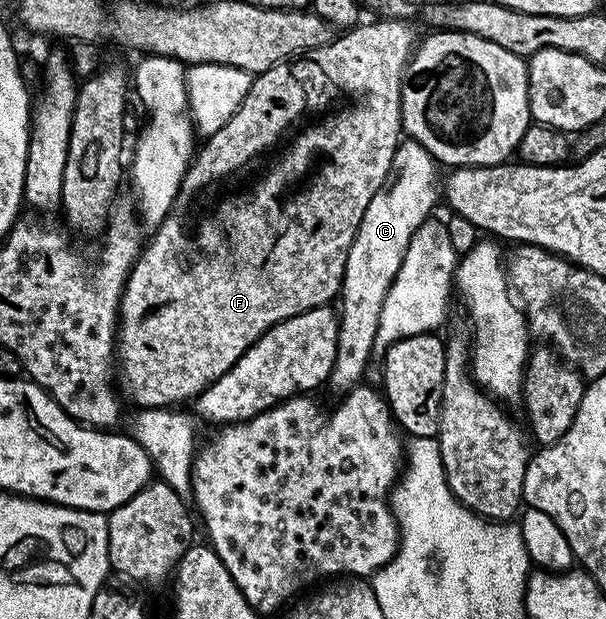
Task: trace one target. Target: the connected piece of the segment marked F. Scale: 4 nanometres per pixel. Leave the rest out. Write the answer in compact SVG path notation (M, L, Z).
M377 18L371 25L358 23L355 27L346 29L342 34L336 35L328 44L322 44L290 60L282 60L279 64L274 64L272 68L258 73L252 79L249 90L245 94L241 106L233 114L233 118L229 118L229 122L225 122L225 126L221 126L221 130L217 130L212 136L208 136L202 141L201 147L194 153L187 173L183 176L179 193L170 214L159 223L158 228L154 229L154 232L151 234L151 241L148 244L146 241L145 247L140 251L135 263L131 265L131 273L127 276L127 281L123 287L123 297L119 303L119 323L117 325L117 356L118 359L123 359L123 369L120 372L118 369L117 384L121 389L122 395L126 399L128 396L135 403L135 406L139 408L169 408L182 405L179 404L182 400L187 400L187 402L194 401L196 396L199 396L213 382L217 382L217 378L221 378L221 374L225 374L225 370L229 370L233 366L233 362L237 362L237 358L241 358L241 354L245 354L245 350L249 346L256 344L273 326L285 322L285 318L293 318L302 312L330 305L332 303L331 299L334 296L336 299L340 295L347 251L357 234L357 230L361 226L361 218L365 218L365 210L369 206L369 201L372 200L373 194L377 194L377 190L381 190L381 186L387 181L387 175L393 162L393 154L399 149L401 137L404 135L403 77L407 71L407 61L411 59L417 47L417 35L415 36L414 30L410 28L411 26L405 20L388 20L386 18Z

